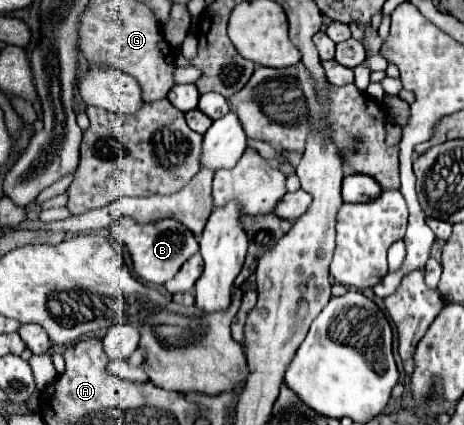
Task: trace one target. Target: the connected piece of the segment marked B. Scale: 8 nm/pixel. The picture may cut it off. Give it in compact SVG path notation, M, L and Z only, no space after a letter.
M122 216L118 218L112 228L112 240L118 244L124 244L132 256L134 262L134 270L136 274L148 282L148 284L158 284L162 286L164 282L168 282L170 278L176 276L176 272L180 270L180 266L198 252L198 240L194 238L194 234L176 218L160 218L156 222L148 222L148 224L138 224L134 218L130 216Z

